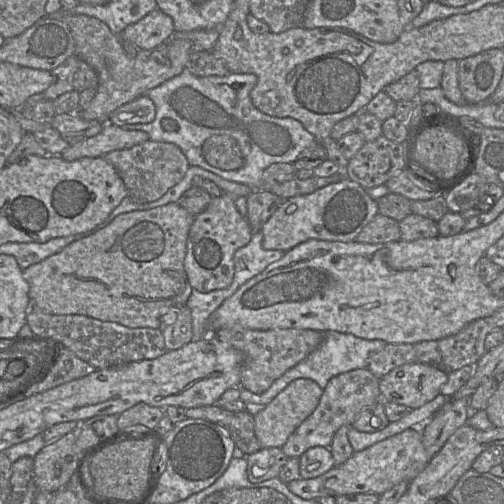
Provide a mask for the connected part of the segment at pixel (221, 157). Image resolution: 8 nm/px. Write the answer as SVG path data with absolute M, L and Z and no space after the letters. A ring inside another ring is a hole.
M214 135L205 140L202 153L211 166L231 171L241 168L244 158L237 141L226 135Z

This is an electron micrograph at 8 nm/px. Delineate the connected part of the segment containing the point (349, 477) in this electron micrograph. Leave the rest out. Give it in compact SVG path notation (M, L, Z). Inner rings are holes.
M422 426L411 427L399 434L377 442L362 451L354 451L353 455L346 462L341 465L335 465L332 469L316 478L300 478L297 480L292 480L286 484L293 494L305 500L315 500L316 498L323 496L337 497L341 495L352 495L360 493L372 493L380 496L401 482L411 482L426 468L431 459L432 457L428 456L423 445Z

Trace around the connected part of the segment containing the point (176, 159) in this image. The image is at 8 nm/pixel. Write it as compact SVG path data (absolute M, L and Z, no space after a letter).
M147 140L131 148L115 150L103 156L118 172L124 182L128 197L137 203L149 203L161 198L186 175L190 165L175 144Z

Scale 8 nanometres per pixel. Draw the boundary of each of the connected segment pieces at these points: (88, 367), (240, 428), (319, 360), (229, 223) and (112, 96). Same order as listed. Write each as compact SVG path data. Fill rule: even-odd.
M61 346L58 359L46 377L42 381L32 385L25 394L19 395L9 403L12 404L34 394L84 377L95 370L96 368L94 366L79 358L73 351Z
M207 405L188 408L185 414L188 418L222 425L245 455L257 452L261 448L254 432L254 417L246 410L231 411L218 405Z
M325 331L320 345L303 361L290 368L281 377L275 380L265 392L253 393L243 388L240 389L239 399L243 402L267 405L292 381L299 378L309 378L324 389L329 380L334 376L355 369L367 368L371 354L382 350L386 344L387 342L383 340L369 340L356 337L349 333Z
M234 196L213 197L207 209L195 216L188 234L184 269L191 287L202 293L229 287L234 277L234 254L250 242L252 234L246 217L235 206Z
M64 12L51 13L48 17L60 20L69 27L75 41L75 53L98 75L95 96L87 108L77 112L86 120L108 122L110 115L120 106L146 95L149 90L182 73L194 51L189 41L171 38L154 49L140 49L135 56L130 56L125 52L120 37L95 17Z

